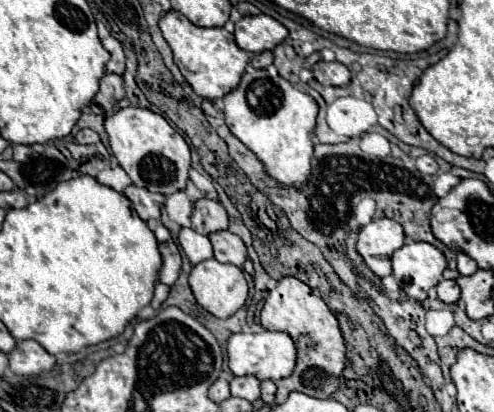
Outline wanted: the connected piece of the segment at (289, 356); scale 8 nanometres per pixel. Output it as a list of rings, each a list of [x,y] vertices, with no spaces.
[[[263,331],[259,335],[257,333],[237,333],[237,335],[231,335],[227,341],[227,363],[235,377],[253,375],[259,381],[265,381],[265,379],[279,381],[293,373],[295,357],[297,357],[295,343],[291,341],[287,333],[271,333],[271,331]]]

